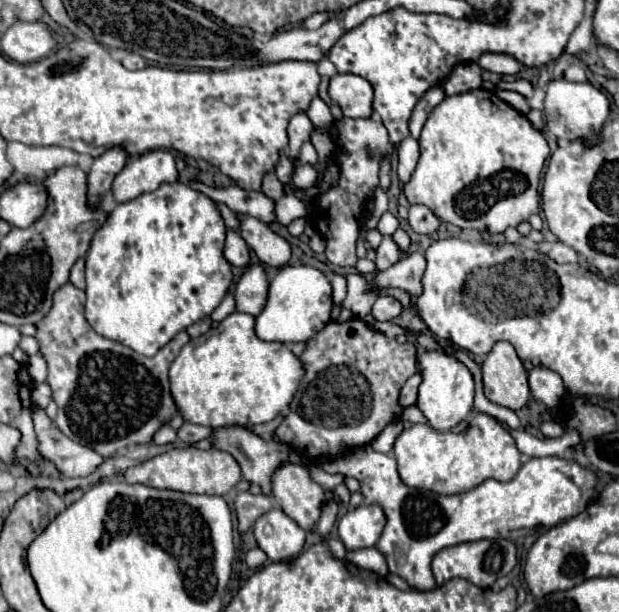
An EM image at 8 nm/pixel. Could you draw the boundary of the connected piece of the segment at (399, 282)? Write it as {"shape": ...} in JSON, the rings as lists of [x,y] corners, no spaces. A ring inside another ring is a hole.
{"shape":[[[412,253],[402,257],[396,265],[386,271],[380,271],[372,281],[376,287],[398,287],[412,297],[422,293],[422,273],[426,267],[426,259],[422,253]]]}

